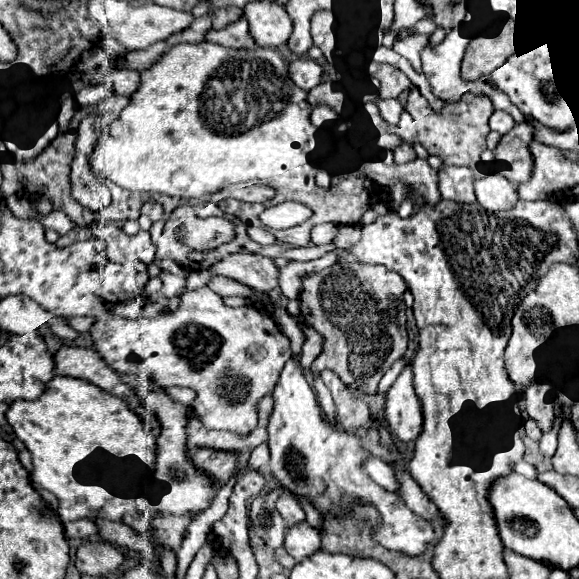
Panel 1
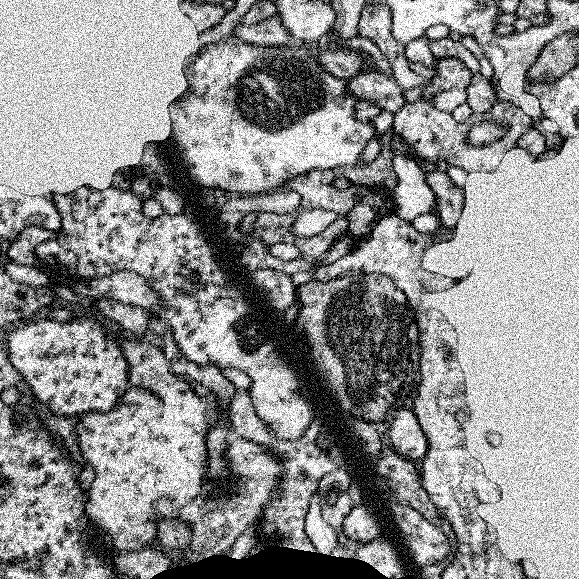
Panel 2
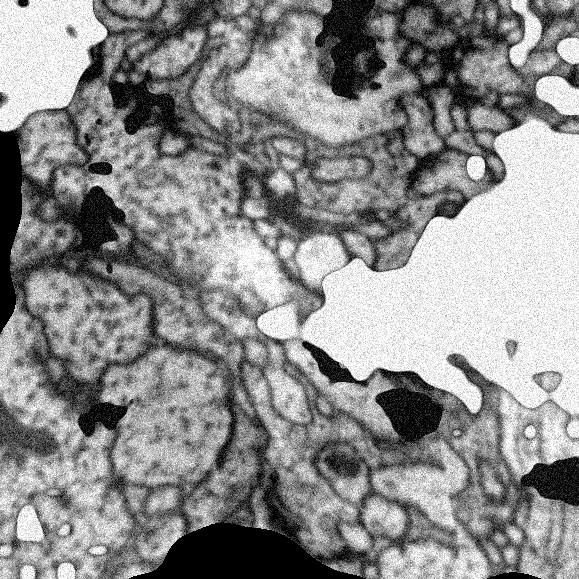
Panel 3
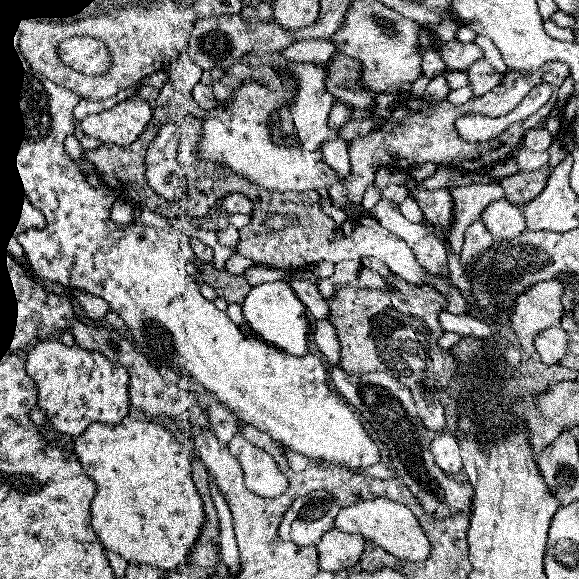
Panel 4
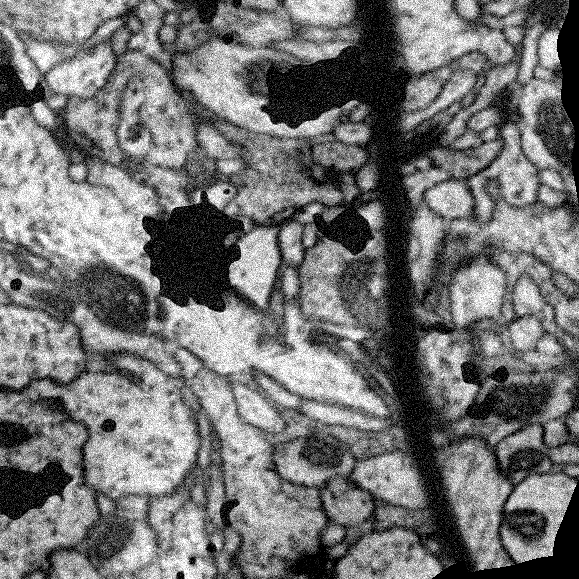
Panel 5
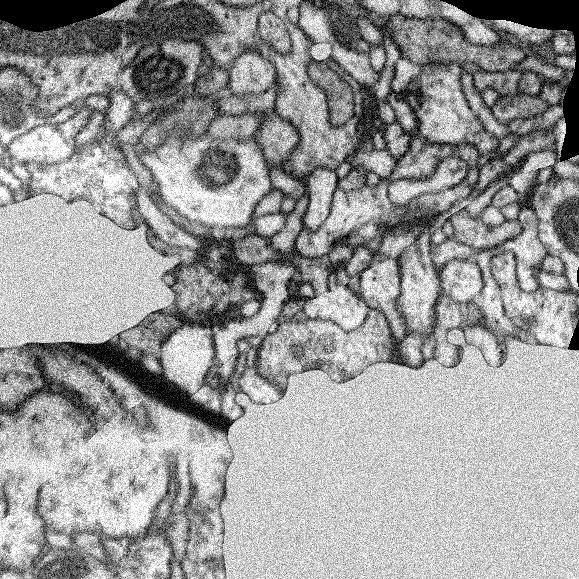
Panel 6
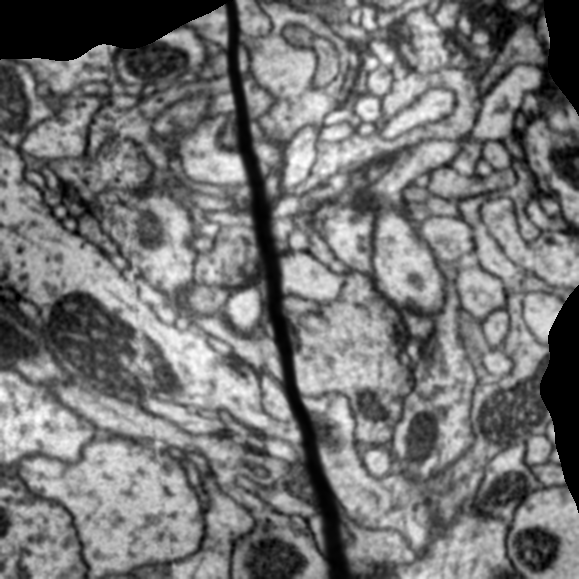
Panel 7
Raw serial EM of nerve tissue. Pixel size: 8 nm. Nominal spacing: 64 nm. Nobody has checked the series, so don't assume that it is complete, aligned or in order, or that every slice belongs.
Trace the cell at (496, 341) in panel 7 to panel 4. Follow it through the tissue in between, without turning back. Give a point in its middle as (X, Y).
(550, 344)

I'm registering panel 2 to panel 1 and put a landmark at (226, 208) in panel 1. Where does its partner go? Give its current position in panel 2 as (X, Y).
(251, 224)

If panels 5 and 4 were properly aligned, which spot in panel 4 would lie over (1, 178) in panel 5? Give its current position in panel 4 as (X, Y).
(48, 219)

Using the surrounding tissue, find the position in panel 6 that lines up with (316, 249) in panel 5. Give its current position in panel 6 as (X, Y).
(278, 335)

